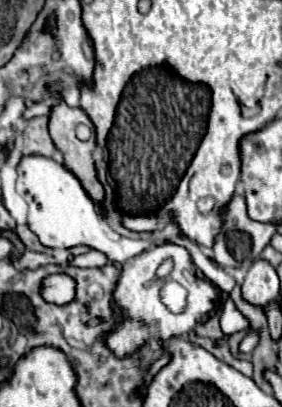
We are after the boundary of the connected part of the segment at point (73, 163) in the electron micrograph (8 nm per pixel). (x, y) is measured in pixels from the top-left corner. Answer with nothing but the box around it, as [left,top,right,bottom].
[50,103,104,215]

